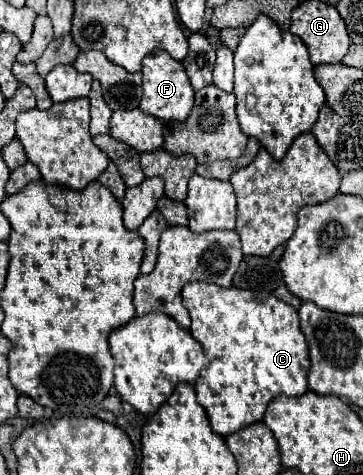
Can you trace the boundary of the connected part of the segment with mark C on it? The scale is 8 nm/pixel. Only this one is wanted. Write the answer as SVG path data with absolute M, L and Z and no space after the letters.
M188 283L182 289L184 307L190 313L192 337L202 345L210 365L198 377L194 389L198 403L206 409L214 433L226 437L252 423L262 421L266 405L276 397L298 397L308 391L310 355L304 333L298 327L298 313L288 303L282 303L264 291L246 291L236 287L218 287L212 283Z

